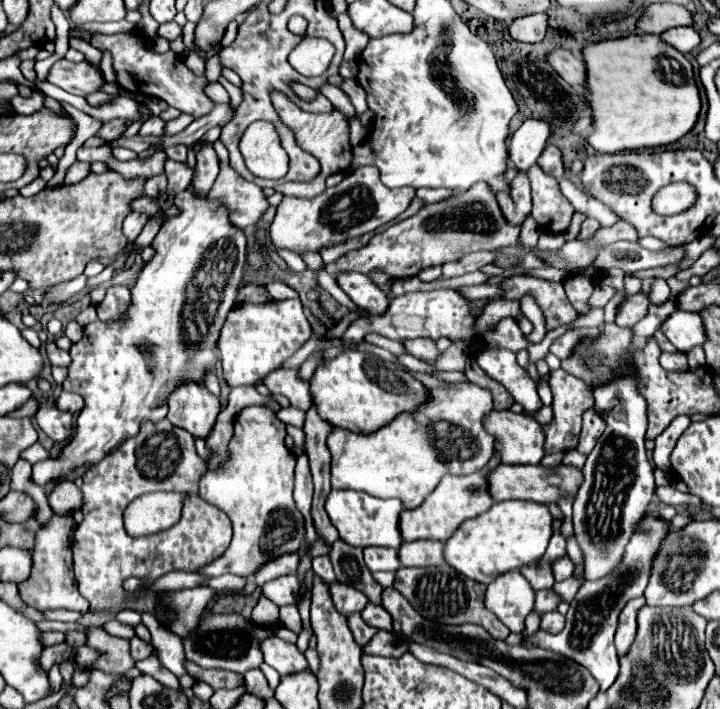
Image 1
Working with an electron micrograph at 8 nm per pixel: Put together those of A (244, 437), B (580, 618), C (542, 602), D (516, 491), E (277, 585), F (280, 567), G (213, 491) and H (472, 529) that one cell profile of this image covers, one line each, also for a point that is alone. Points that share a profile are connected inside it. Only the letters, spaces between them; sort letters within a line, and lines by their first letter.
A G
B
C
D
E
F
H

